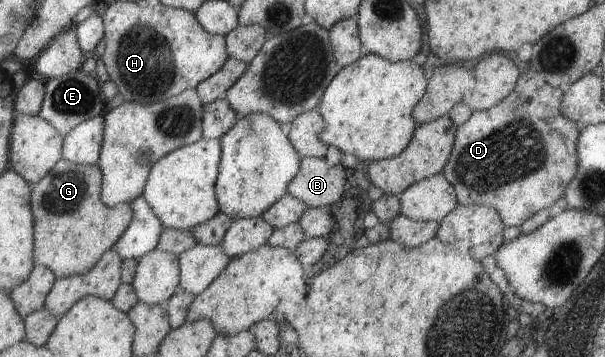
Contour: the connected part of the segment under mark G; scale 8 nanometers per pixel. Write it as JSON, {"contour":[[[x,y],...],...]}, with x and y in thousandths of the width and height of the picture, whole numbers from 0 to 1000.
{"contour":[[[98,445],[61,513],[50,527],[50,583],[55,611],[55,725],[88,762],[93,779],[106,779],[147,759],[164,717],[187,692],[220,608],[215,569],[195,569],[177,580],[165,560],[169,485],[150,459],[122,459]]]}

